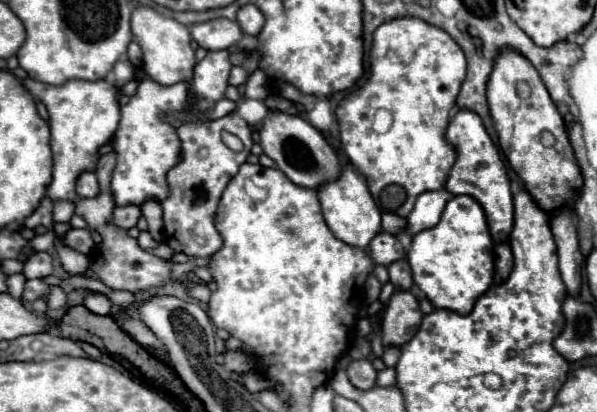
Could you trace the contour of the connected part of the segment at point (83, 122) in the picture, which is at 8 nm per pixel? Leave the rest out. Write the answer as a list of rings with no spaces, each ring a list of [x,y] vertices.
[[[30,78],[20,80],[22,86],[34,96],[36,102],[44,102],[50,114],[50,148],[54,156],[52,182],[48,186],[48,196],[52,200],[78,200],[74,190],[78,174],[86,170],[94,170],[98,162],[98,148],[104,146],[118,122],[120,122],[120,104],[116,100],[118,90],[106,80],[86,82],[86,80],[70,80],[64,86],[48,86]]]

